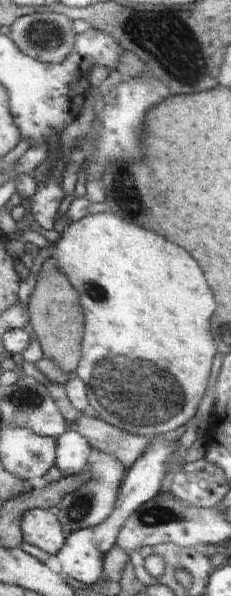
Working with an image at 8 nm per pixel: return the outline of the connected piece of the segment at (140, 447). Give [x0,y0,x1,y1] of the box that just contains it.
[68,414,152,468]

